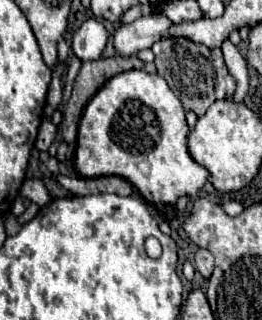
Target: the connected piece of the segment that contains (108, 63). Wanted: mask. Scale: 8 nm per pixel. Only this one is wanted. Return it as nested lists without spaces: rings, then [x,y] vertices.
[[[115,55],[107,59],[97,59],[97,61],[85,61],[75,77],[71,99],[65,105],[65,119],[61,123],[63,139],[67,145],[73,145],[77,139],[77,123],[81,119],[83,107],[87,101],[97,93],[97,89],[109,81],[113,75],[129,71],[129,69],[143,69],[143,61],[137,55]]]

